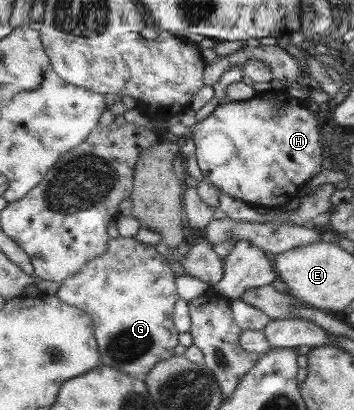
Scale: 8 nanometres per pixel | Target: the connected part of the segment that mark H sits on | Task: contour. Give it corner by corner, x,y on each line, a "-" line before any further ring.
273,86
270,90
257,92
251,99
231,100
218,105
207,119
197,122
193,128
183,125
179,116
173,116
167,121
167,131
181,140
184,137
192,138
196,143
196,156
203,175
224,193
254,208
277,208
293,201
305,184
321,171
323,165
319,122
326,120
328,111
313,114
306,104
305,99
292,97
287,91

